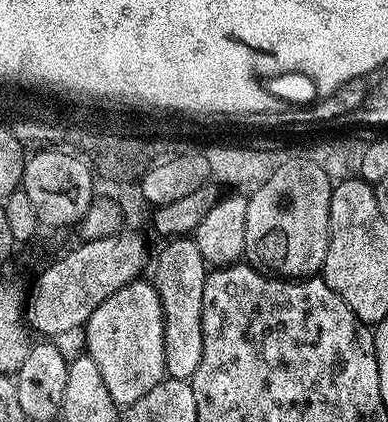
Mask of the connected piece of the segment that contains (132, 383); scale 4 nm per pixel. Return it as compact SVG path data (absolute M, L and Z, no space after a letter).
M132 281L112 292L106 300L91 313L83 326L85 333L84 350L99 367L103 377L103 385L107 385L107 393L111 393L113 402L118 405L128 405L139 401L143 393L151 393L155 385L166 378L165 362L163 361L163 319L161 317L161 302L152 282Z

